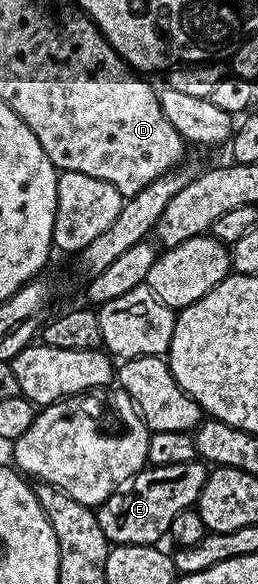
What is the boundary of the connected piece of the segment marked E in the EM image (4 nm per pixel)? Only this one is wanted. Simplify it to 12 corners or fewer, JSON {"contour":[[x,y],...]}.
{"contour":[[197,459],[135,473],[98,507],[112,545],[156,545],[193,508]]}

